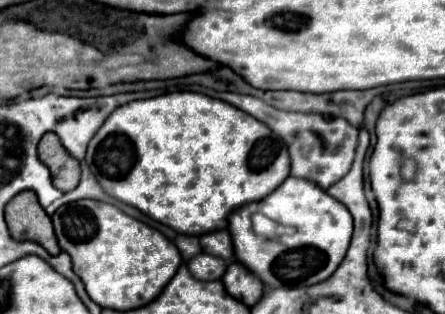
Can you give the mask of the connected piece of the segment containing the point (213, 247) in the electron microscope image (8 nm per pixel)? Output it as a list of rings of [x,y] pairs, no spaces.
[[[216,230],[216,232],[208,232],[208,234],[200,236],[200,246],[202,246],[202,252],[216,254],[218,258],[224,258],[226,262],[230,262],[234,258],[232,238],[230,238],[228,230]]]

